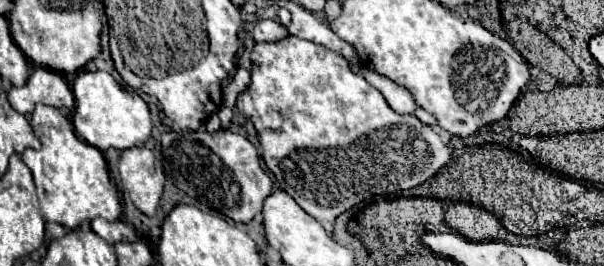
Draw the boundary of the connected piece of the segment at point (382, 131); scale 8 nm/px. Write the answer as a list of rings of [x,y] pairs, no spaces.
[[[288,35],[286,39],[276,41],[276,43],[258,43],[258,45],[254,45],[250,59],[252,59],[250,89],[246,87],[240,93],[240,97],[236,101],[236,107],[246,119],[252,121],[252,125],[254,125],[254,129],[258,133],[258,141],[262,143],[262,159],[264,159],[266,167],[274,173],[276,185],[282,191],[286,191],[308,215],[312,215],[318,221],[332,221],[334,223],[334,219],[340,213],[356,207],[358,203],[362,203],[364,199],[370,199],[372,195],[388,195],[388,193],[412,189],[412,187],[424,183],[426,179],[430,179],[438,169],[442,169],[452,159],[452,149],[440,139],[440,135],[430,125],[422,123],[416,115],[398,115],[396,111],[392,111],[390,105],[386,103],[386,99],[382,97],[382,93],[376,87],[372,87],[370,83],[366,83],[366,79],[362,79],[362,75],[354,73],[350,69],[348,61],[342,59],[342,55],[338,55],[336,51],[330,51],[328,47],[322,47],[318,43],[304,41],[304,39]]]

